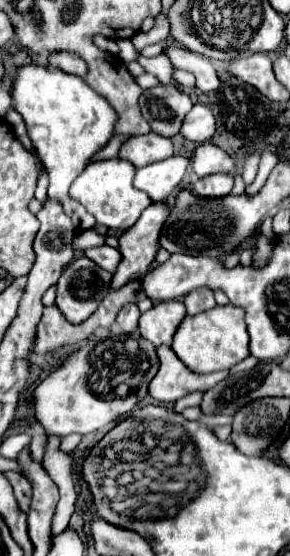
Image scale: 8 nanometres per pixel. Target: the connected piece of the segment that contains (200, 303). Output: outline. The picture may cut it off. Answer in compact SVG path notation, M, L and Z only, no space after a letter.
M200 288L200 290L192 290L186 298L184 298L184 306L186 306L186 312L190 316L198 314L198 312L204 312L204 310L210 310L216 306L214 302L214 292L208 290L208 288Z

